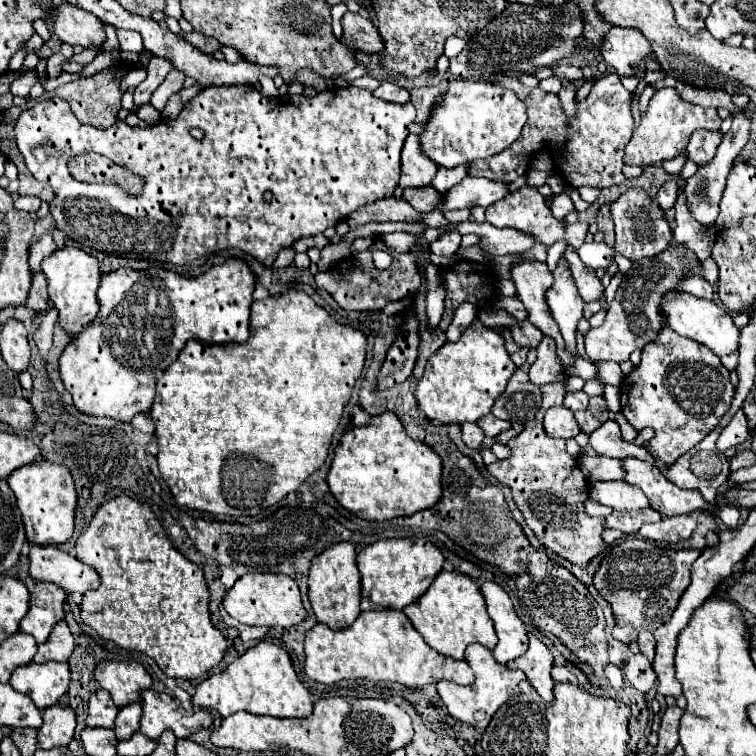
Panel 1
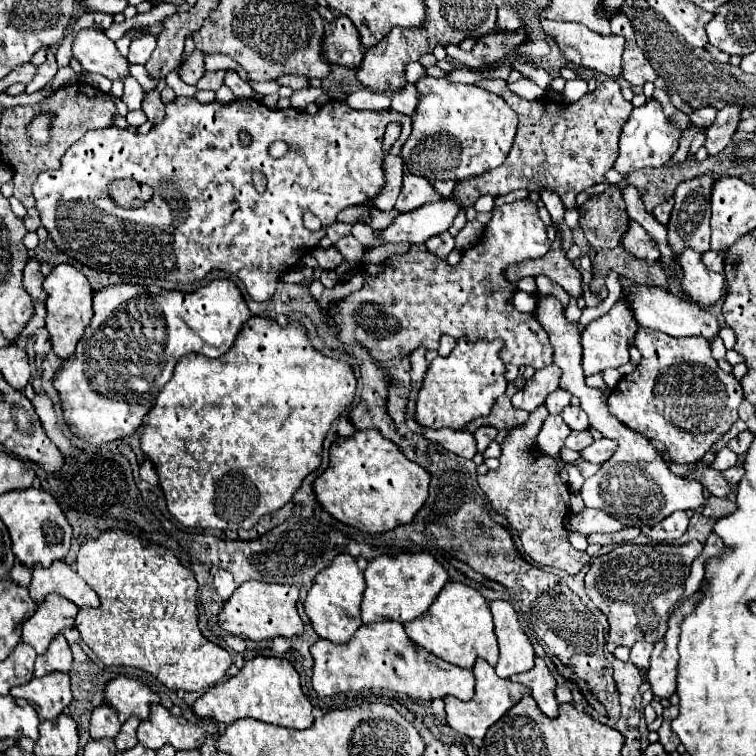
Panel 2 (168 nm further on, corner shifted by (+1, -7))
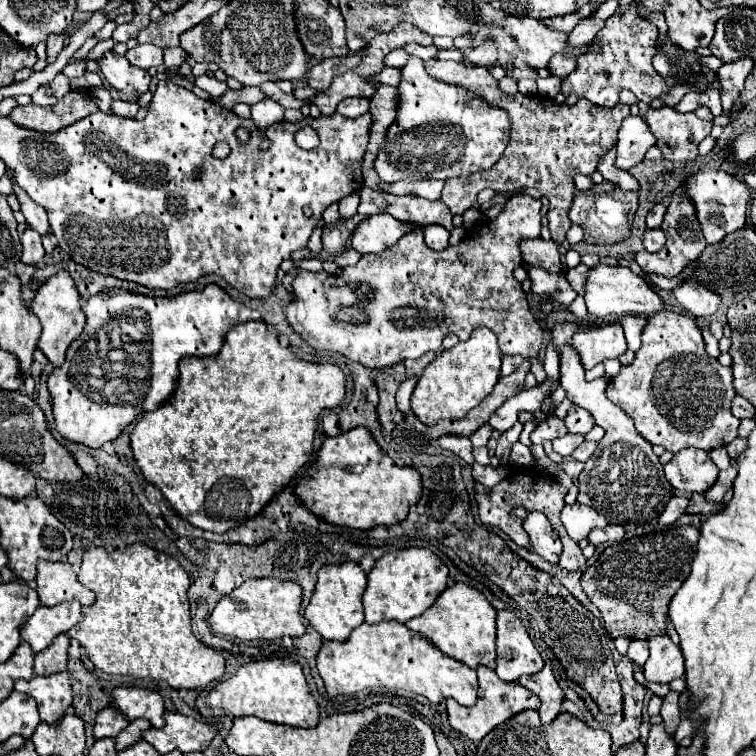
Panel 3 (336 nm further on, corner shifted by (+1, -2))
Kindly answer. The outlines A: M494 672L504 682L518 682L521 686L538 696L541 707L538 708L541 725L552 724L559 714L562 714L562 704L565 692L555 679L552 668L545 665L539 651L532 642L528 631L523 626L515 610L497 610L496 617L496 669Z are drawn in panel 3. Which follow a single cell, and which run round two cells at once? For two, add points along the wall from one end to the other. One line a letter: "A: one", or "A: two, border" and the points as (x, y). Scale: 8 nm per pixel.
A: two, border (544, 664), (535, 673), (525, 674), (518, 681)

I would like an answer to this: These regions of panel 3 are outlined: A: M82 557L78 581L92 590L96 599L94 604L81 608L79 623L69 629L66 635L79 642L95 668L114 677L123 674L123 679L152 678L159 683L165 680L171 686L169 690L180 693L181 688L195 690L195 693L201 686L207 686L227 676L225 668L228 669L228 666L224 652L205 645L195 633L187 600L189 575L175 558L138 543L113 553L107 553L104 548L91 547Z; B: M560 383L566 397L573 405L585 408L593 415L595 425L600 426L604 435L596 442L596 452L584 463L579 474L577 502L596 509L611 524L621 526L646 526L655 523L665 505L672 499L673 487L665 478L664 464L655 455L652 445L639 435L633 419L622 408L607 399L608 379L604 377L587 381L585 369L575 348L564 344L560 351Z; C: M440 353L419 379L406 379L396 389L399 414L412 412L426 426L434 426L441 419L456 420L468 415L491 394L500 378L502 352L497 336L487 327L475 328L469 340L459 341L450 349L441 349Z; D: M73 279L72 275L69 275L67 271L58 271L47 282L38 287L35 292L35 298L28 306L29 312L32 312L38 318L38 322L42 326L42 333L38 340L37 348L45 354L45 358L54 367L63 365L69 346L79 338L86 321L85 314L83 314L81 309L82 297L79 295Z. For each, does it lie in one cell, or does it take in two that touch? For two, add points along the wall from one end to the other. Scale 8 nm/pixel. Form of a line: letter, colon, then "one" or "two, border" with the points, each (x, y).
A: one
B: one
C: two, border (418, 379), (409, 396), (409, 409), (411, 411)
D: one

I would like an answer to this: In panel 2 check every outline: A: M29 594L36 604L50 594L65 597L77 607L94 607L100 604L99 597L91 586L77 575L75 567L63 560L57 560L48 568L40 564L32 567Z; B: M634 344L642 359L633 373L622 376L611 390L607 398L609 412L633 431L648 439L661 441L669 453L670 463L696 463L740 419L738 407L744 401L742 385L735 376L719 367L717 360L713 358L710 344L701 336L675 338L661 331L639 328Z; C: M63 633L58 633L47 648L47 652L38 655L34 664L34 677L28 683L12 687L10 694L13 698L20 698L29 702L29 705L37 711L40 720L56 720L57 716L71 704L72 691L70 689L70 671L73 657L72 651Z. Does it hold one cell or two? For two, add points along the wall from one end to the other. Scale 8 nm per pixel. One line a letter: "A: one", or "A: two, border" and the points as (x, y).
A: one
B: one
C: two, border (67, 673), (53, 670), (43, 676), (34, 677)

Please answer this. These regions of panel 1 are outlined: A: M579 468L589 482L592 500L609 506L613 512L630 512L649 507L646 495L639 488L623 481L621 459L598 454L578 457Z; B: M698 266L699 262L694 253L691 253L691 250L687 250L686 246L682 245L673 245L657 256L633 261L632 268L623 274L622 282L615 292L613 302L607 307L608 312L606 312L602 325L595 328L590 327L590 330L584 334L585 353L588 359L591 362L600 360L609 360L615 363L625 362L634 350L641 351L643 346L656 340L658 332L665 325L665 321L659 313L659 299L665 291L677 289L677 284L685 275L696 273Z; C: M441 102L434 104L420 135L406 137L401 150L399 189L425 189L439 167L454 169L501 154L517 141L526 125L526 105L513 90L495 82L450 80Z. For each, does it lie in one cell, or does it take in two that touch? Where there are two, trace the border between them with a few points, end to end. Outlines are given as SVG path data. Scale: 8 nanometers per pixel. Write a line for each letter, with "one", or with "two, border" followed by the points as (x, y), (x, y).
A: two, border (622, 480), (598, 480), (589, 483)
B: one
C: two, border (419, 135), (419, 150), (438, 167)

